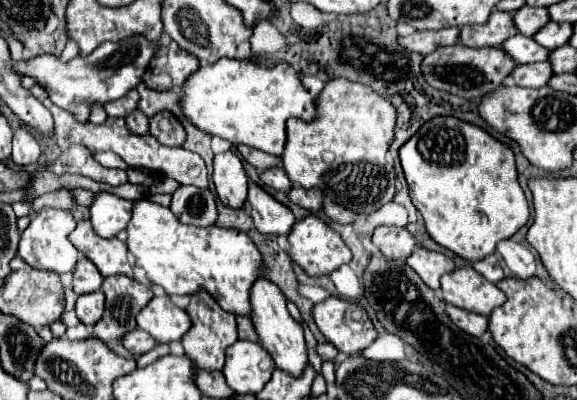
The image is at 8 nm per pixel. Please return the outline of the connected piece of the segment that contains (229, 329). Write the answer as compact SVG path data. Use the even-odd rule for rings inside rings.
M197 291L195 295L189 297L189 305L187 305L187 315L191 317L193 325L191 329L183 335L181 343L185 347L187 357L197 365L203 367L207 371L215 371L221 369L225 365L225 349L229 345L233 345L237 341L237 323L235 323L235 315L231 315L229 311L223 311L215 299L211 299L211 295L207 295L207 291Z

